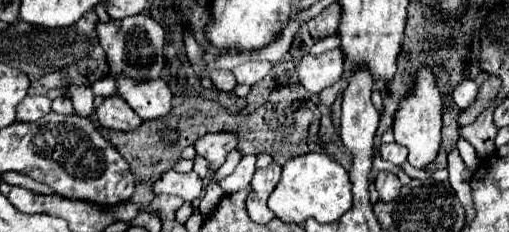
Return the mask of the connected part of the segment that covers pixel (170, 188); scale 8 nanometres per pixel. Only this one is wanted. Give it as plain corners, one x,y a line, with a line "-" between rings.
170,170
154,182
152,192
154,194
176,194
176,196
182,196
186,202
192,202
202,192
202,180
198,178
196,172
180,174
180,172

